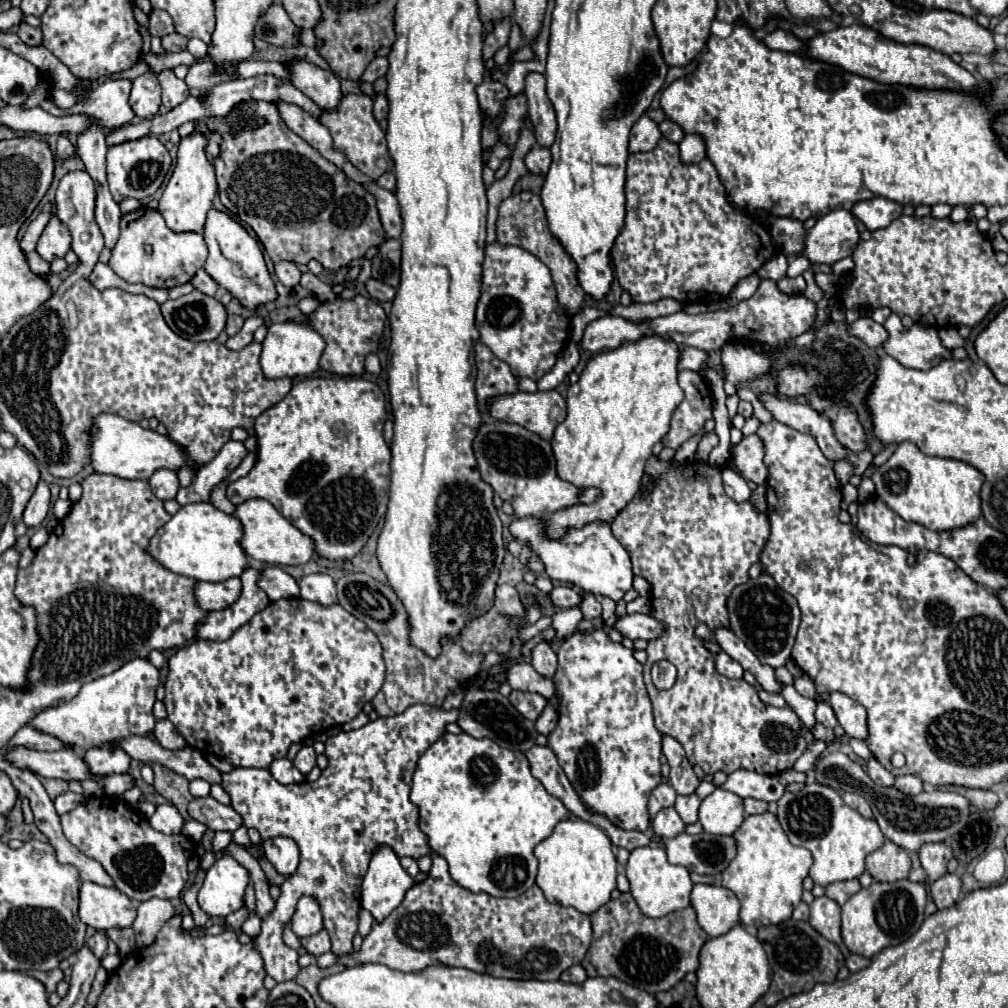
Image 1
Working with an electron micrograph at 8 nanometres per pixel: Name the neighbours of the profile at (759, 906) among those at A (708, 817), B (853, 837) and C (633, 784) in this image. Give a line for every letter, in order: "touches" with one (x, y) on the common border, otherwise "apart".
A: touches (739, 826)
B: touches (795, 844)
C: apart

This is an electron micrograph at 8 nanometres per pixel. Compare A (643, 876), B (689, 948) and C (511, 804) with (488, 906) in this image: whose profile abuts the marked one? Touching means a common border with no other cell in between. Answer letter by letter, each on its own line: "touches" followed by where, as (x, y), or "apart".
A: apart
B: touches (590, 940)
C: touches (471, 890)

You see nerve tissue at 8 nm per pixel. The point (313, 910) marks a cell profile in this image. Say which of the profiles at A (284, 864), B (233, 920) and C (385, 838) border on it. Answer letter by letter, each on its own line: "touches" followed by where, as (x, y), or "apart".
A: apart
B: apart
C: touches (318, 905)

